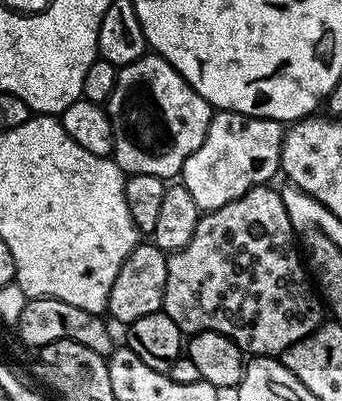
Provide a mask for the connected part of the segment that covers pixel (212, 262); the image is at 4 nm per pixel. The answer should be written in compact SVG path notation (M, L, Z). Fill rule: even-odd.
M268 184L255 186L238 200L201 213L190 244L168 255L162 313L178 324L181 334L222 333L235 341L245 355L280 356L286 348L314 333L325 321L326 310L302 261L302 250L290 224L286 204L282 204L279 189L272 188Z

